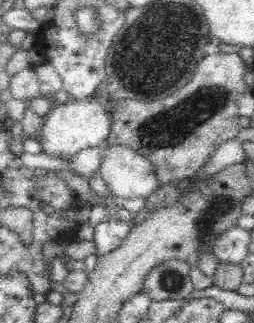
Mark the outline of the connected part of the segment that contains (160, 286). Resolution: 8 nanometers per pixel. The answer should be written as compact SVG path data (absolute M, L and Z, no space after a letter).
M176 259L153 266L141 286L141 292L148 294L154 302L184 299L191 295L194 289L189 264Z

